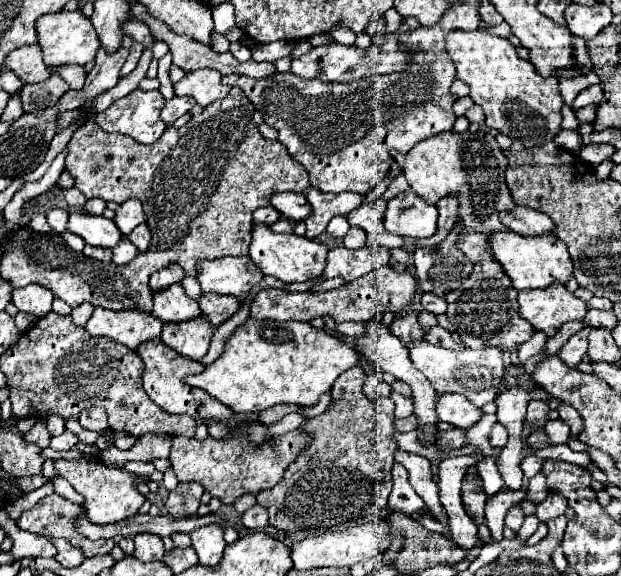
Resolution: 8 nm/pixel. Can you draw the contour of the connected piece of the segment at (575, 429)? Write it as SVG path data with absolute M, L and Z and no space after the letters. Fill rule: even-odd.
M562 403L562 405L558 407L558 413L560 413L560 419L570 427L570 435L572 435L574 439L578 439L578 435L580 435L582 429L584 429L584 423L582 423L582 417L578 415L578 411L576 411L572 405Z

